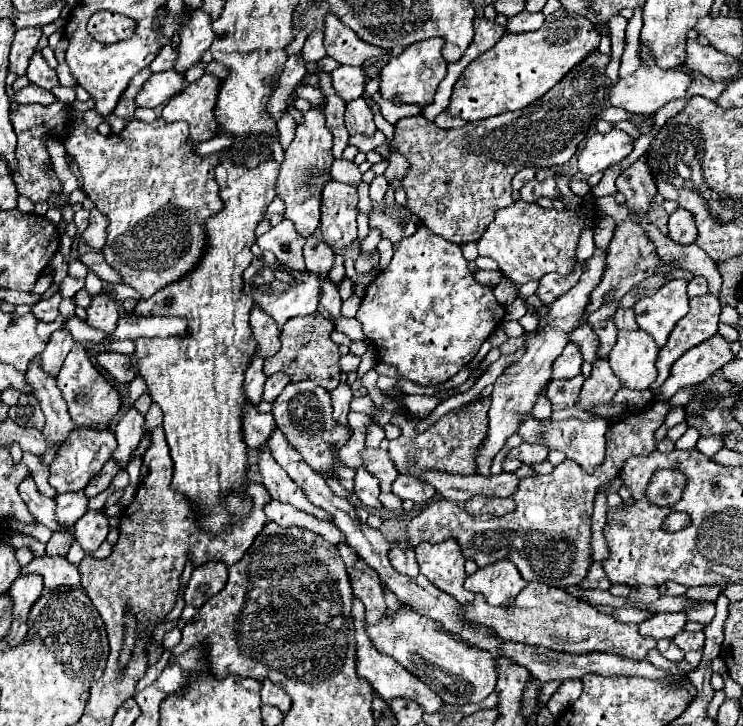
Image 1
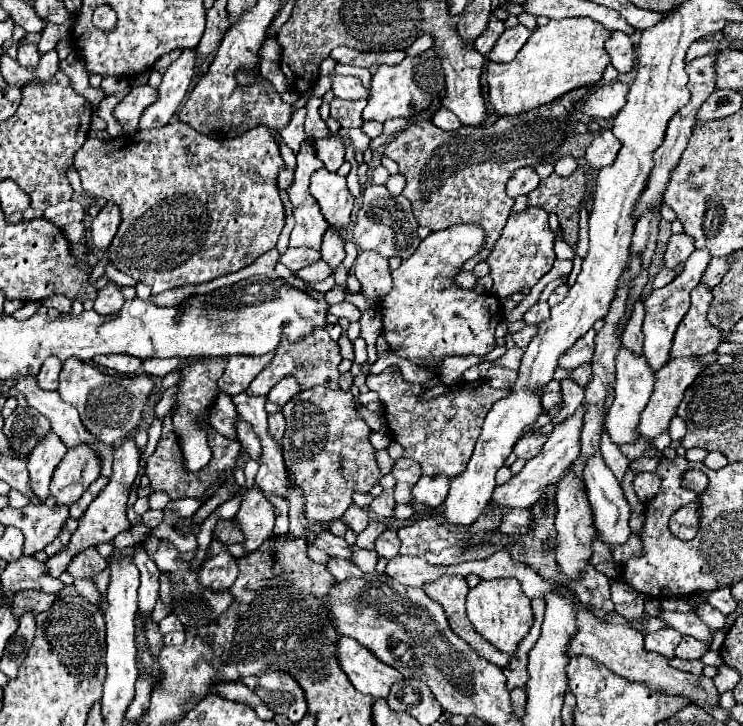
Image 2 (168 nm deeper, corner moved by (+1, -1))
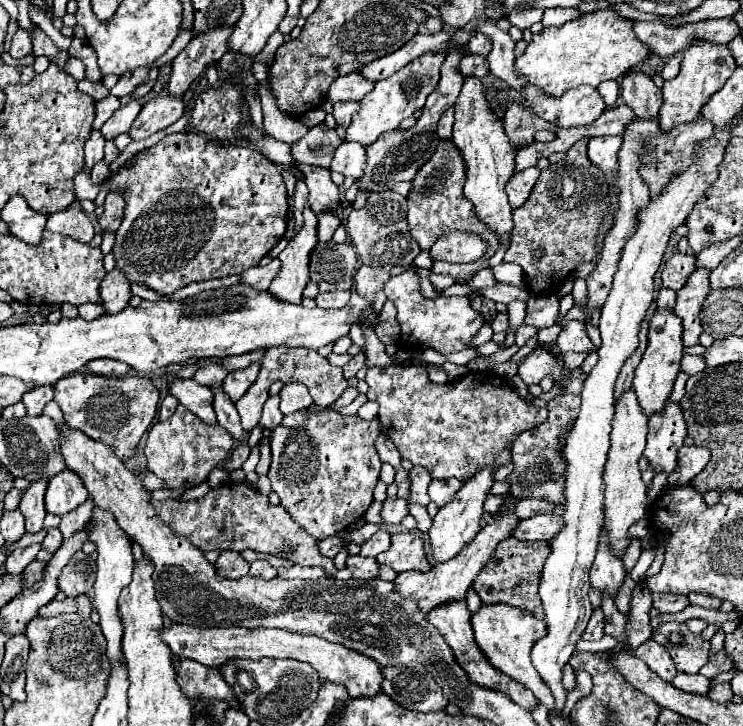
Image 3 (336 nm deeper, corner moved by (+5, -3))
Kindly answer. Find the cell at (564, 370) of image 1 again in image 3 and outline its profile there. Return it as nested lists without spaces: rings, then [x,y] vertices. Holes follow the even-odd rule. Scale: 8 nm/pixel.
[[[567,321],[567,325],[563,325],[561,333],[559,333],[559,339],[557,339],[557,347],[561,353],[567,353],[567,351],[593,351],[595,345],[591,343],[591,339],[587,337],[587,331],[585,331],[585,323],[583,321]]]

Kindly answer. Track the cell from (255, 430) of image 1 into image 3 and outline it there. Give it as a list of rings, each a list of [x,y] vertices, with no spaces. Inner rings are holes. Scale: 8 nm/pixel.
[[[173,379],[167,385],[167,391],[185,405],[191,413],[201,417],[207,423],[215,423],[213,411],[213,391],[205,385],[199,385],[195,379]]]

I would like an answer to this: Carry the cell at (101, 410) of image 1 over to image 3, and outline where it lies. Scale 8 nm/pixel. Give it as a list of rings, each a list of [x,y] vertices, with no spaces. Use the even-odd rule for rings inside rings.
[[[75,373],[55,383],[55,401],[65,415],[67,427],[103,441],[121,461],[127,461],[135,455],[135,447],[157,415],[159,391],[145,377],[107,379],[93,373]]]

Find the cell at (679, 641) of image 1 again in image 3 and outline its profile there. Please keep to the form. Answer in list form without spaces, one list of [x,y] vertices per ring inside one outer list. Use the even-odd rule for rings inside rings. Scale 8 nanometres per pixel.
[[[685,623],[659,625],[653,639],[669,651],[677,671],[699,673],[709,659],[709,641],[705,641],[701,635],[693,635]]]

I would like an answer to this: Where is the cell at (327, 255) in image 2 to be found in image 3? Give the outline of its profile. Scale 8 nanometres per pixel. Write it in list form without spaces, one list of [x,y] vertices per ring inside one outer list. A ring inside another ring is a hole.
[[[327,211],[327,213],[319,213],[317,215],[319,223],[317,223],[317,233],[321,241],[329,241],[335,233],[335,229],[341,225],[341,219],[335,211]]]

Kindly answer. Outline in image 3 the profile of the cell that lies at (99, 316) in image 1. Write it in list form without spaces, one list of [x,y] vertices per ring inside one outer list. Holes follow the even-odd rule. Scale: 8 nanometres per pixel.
[[[115,267],[105,275],[101,283],[101,299],[107,313],[121,313],[129,305],[131,283],[125,273],[121,273],[121,269]]]

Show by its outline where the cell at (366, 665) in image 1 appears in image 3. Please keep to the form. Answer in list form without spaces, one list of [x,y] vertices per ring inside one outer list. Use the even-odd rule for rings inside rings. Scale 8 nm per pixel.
[[[173,623],[171,627],[161,629],[163,643],[175,653],[177,657],[189,657],[195,659],[207,667],[221,667],[229,659],[253,659],[259,661],[263,657],[291,657],[297,661],[307,661],[321,679],[343,683],[351,697],[373,697],[381,691],[381,673],[379,665],[371,661],[369,657],[363,657],[361,653],[355,653],[347,649],[345,645],[335,645],[329,641],[323,641],[315,635],[305,633],[293,633],[289,629],[239,629],[239,627],[227,627],[227,629],[203,629],[193,625],[181,625]]]

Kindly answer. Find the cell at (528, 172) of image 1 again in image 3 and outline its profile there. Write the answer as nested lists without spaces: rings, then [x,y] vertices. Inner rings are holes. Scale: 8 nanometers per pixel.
[[[529,167],[529,169],[525,169],[521,173],[515,173],[511,177],[511,181],[507,183],[507,195],[509,195],[509,205],[513,209],[517,209],[519,205],[523,205],[527,201],[537,177],[539,177],[537,167]]]

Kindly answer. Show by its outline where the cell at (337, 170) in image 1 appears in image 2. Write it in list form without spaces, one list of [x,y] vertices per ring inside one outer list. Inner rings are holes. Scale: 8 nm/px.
[[[331,137],[331,139],[315,139],[315,149],[319,151],[319,159],[323,161],[325,169],[337,171],[343,165],[345,147],[339,143],[337,137]]]

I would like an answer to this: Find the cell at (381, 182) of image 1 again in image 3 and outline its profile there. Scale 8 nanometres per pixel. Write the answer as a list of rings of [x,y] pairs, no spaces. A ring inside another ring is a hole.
[[[345,141],[335,149],[329,169],[337,171],[345,177],[359,179],[359,173],[363,173],[363,153],[365,153],[365,149],[361,145]]]

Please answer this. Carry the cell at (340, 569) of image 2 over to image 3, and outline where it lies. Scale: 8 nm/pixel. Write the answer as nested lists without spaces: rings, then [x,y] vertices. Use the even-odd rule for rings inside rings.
[[[223,483],[217,489],[211,489],[205,497],[199,499],[165,499],[165,501],[153,501],[157,515],[171,527],[175,535],[187,537],[193,545],[197,545],[203,551],[245,551],[253,549],[257,553],[265,555],[279,555],[285,557],[297,565],[305,567],[323,567],[327,575],[337,573],[333,559],[323,557],[317,549],[317,543],[313,537],[307,537],[295,521],[291,521],[291,515],[283,507],[273,507],[267,501],[267,495],[259,493],[249,483]]]

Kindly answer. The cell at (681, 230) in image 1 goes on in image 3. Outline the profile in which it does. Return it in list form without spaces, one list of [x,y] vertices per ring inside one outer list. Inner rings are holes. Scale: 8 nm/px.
[[[675,253],[663,273],[661,273],[661,279],[663,279],[663,287],[667,289],[673,289],[673,291],[679,291],[685,283],[687,283],[687,277],[693,273],[695,269],[695,257],[693,255],[683,255],[683,253]]]

